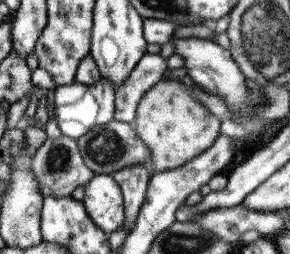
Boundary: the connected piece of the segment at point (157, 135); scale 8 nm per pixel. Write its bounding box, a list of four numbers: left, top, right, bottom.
[133,78,221,173]

